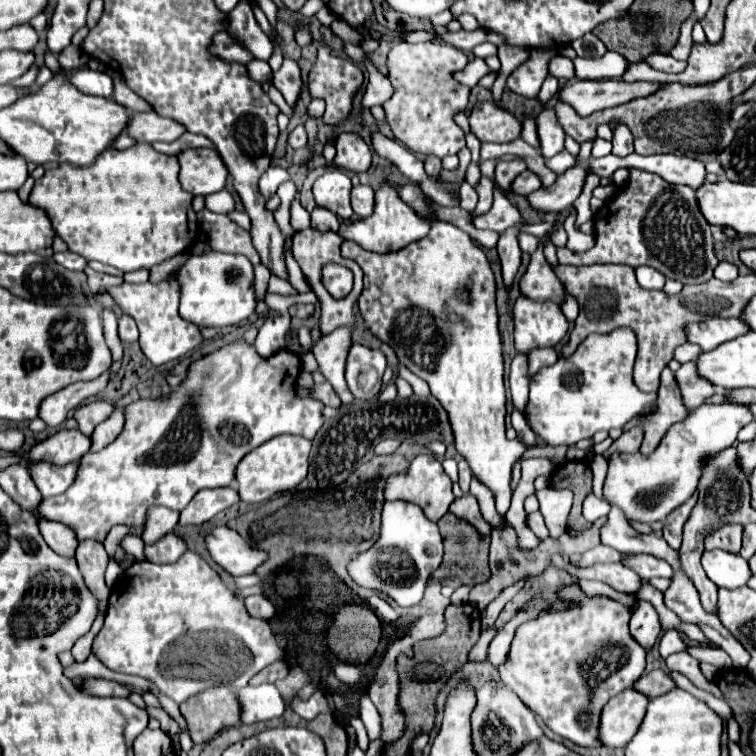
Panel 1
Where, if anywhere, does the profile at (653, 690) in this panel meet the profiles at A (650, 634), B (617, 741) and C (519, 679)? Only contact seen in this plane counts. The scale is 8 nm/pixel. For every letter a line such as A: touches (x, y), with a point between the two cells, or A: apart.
A: apart
B: touches (641, 692)
C: touches (638, 678)

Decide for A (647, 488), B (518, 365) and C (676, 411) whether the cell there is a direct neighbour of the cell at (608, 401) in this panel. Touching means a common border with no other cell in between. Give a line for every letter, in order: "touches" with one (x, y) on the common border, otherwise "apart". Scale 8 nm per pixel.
A: apart
B: touches (527, 393)
C: touches (631, 419)

